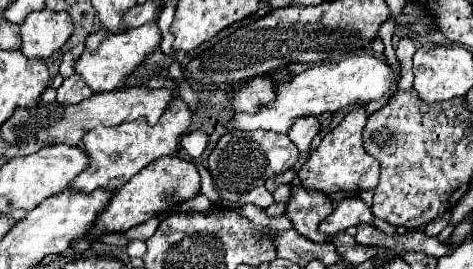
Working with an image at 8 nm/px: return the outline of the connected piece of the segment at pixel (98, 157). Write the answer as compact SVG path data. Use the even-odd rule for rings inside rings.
M175 99L169 105L169 109L161 115L157 125L149 125L145 119L135 119L135 121L123 123L119 127L91 129L81 139L81 147L89 157L89 169L85 169L81 175L77 175L69 187L73 191L83 191L83 193L91 193L95 189L107 189L107 191L119 189L149 163L157 161L159 157L171 155L177 149L179 139L185 135L189 123L191 123L189 107L181 99Z

